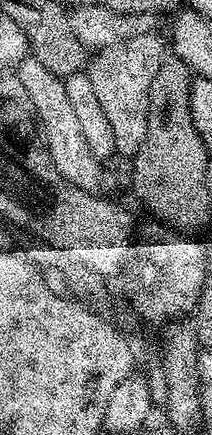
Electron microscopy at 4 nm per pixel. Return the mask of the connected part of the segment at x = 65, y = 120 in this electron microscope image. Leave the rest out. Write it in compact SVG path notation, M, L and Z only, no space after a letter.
M32 56L21 61L17 68L17 75L31 98L35 116L41 120L43 128L43 143L51 154L52 164L60 176L67 178L73 186L88 192L98 193L103 184L103 170L100 159L87 146L80 121L77 121L75 110L68 101L64 79L48 70L41 62Z

